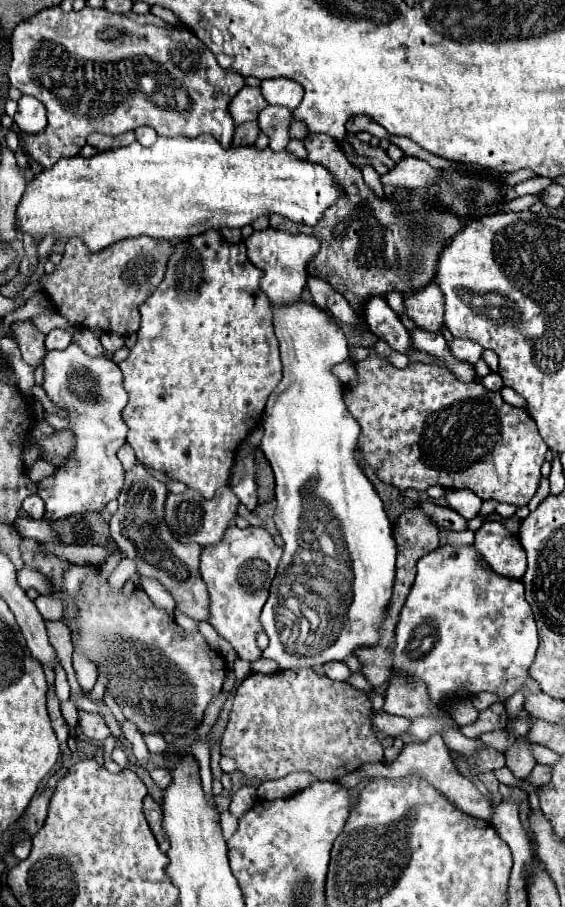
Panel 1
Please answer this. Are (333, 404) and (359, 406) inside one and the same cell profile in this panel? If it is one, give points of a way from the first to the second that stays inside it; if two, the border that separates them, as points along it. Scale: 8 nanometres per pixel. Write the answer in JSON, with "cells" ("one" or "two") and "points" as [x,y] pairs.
{"cells":"two","points":[[343,385],[344,404],[347,405],[350,414],[361,426],[360,439],[358,440],[359,456]]}

